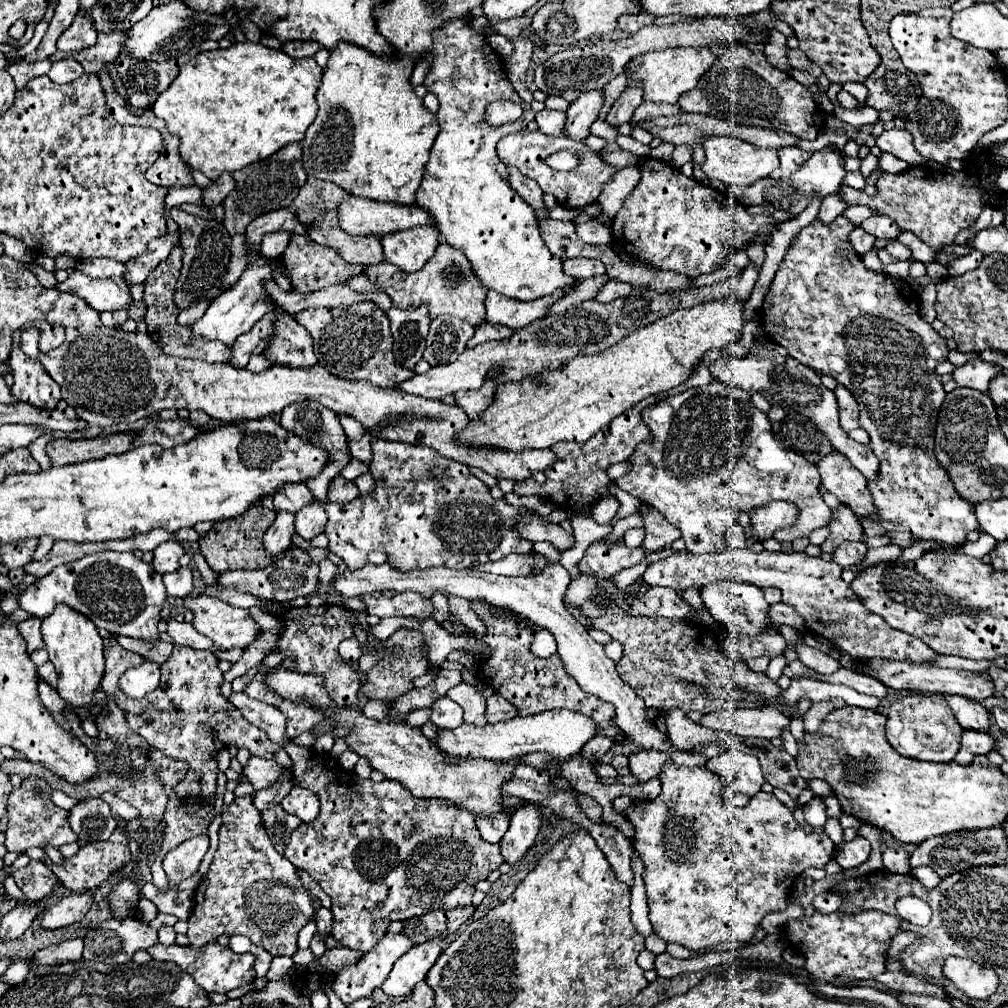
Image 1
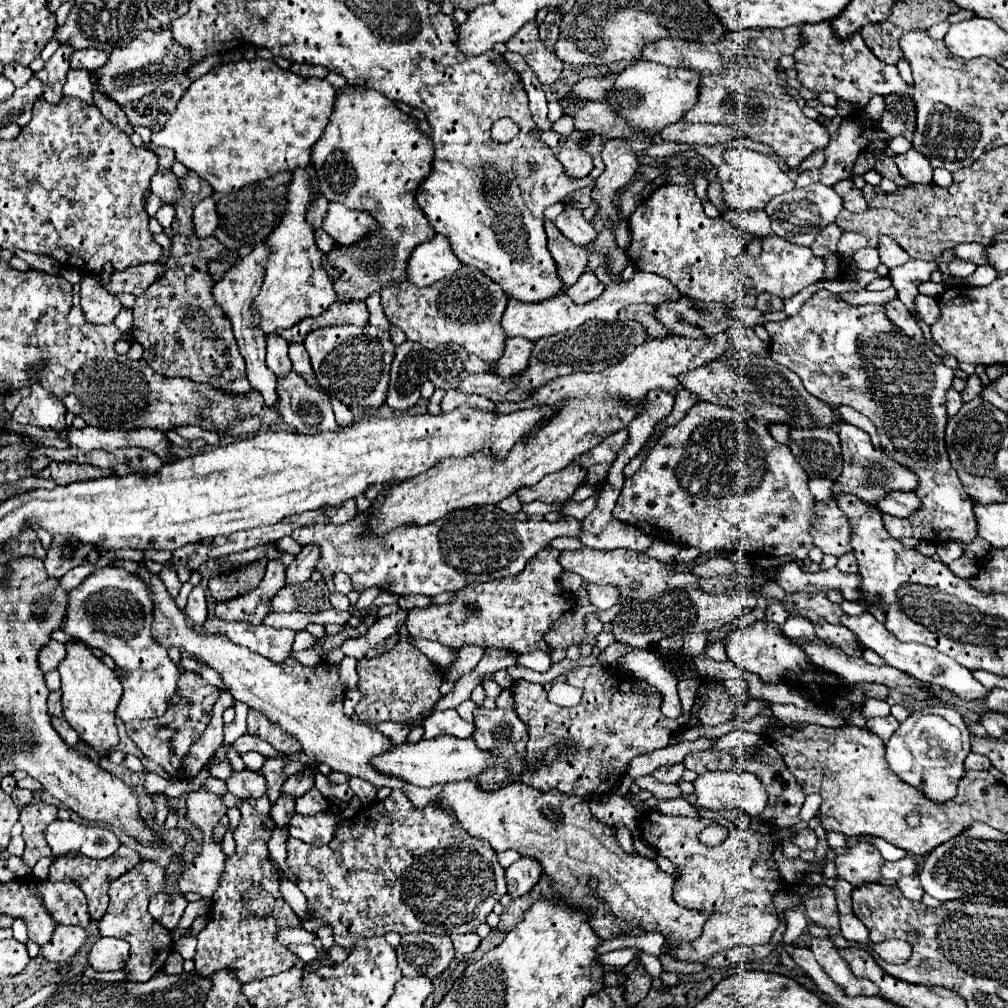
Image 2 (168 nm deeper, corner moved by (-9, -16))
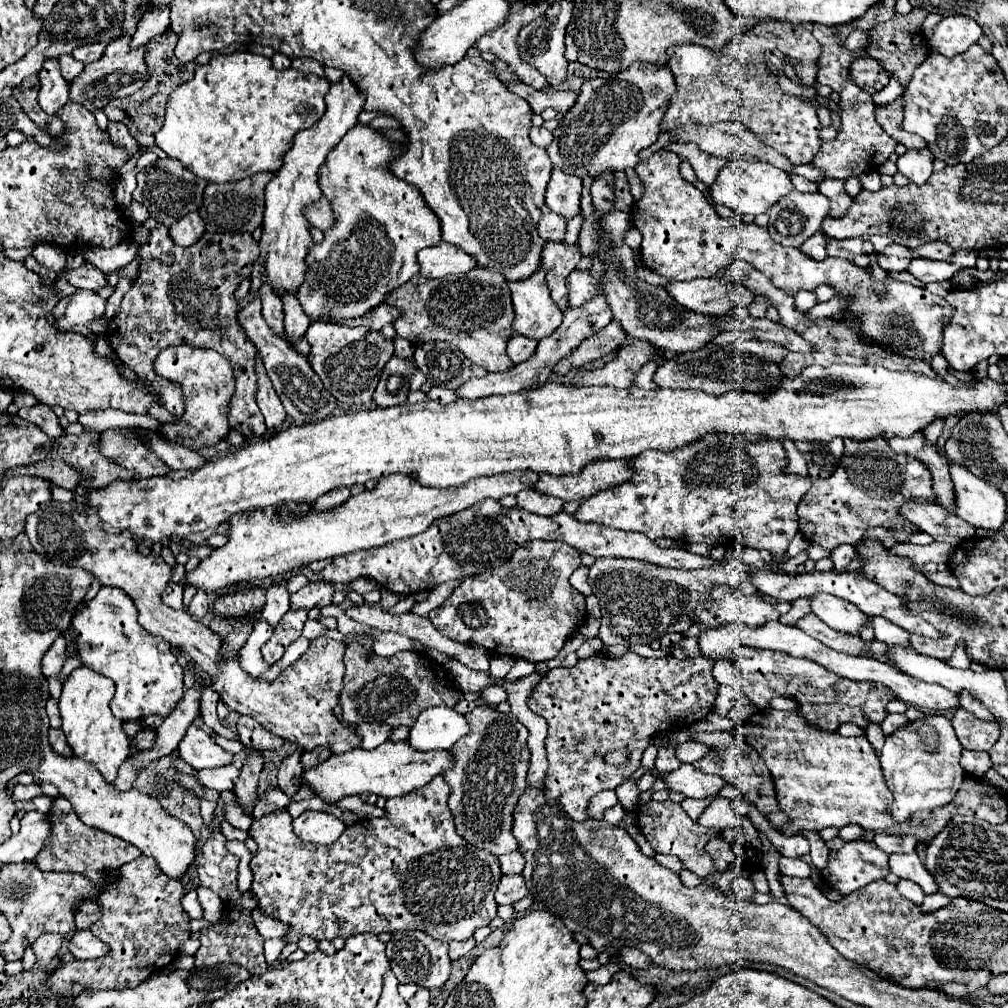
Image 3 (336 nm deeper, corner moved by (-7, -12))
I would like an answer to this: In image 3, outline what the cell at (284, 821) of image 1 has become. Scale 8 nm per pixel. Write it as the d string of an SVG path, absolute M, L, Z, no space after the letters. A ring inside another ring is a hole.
M300 750L294 752L292 756L288 756L280 768L278 768L278 788L282 792L286 792L286 796L294 798L294 794L298 792L298 776L304 772L302 766L300 766Z

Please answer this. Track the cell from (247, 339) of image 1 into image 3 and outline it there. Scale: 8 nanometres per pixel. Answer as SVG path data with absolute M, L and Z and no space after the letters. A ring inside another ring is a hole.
M378 304L378 308L372 308L366 316L354 318L354 320L332 320L334 324L348 324L348 326L370 326L372 330L380 330L384 324L392 324L400 312L394 306Z

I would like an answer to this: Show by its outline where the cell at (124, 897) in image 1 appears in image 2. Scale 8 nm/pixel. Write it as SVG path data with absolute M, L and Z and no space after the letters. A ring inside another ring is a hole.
M140 860L136 868L132 868L128 874L120 876L116 882L110 884L108 910L104 918L98 922L98 930L102 936L122 938L130 944L130 958L122 968L126 972L126 982L150 980L154 974L162 970L168 954L174 950L174 940L170 930L158 924L148 912L150 898L162 892L166 892L166 870L150 860Z

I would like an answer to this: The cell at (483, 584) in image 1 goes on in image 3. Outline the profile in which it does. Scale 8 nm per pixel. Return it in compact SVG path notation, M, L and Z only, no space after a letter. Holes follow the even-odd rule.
M598 637L591 640L586 640L576 651L576 654L579 659L585 659L601 652L603 646L603 642Z

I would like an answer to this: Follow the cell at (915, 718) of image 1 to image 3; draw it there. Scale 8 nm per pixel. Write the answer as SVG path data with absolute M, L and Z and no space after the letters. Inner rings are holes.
M936 718L936 726L932 726L928 720L908 722L894 734L886 736L884 748L880 750L880 766L884 770L888 788L894 794L890 814L896 822L910 820L914 812L944 806L956 796L964 780L960 752L962 746L954 736L954 728L950 728L950 720L946 718Z

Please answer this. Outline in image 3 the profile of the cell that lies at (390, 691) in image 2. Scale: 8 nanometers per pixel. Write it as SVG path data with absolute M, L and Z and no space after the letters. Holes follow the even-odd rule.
M350 642L346 646L344 664L346 674L340 704L344 708L344 722L354 726L362 722L386 722L392 728L412 726L426 708L454 706L460 696L448 676L448 670L422 652L406 650L382 658L366 650L362 644Z

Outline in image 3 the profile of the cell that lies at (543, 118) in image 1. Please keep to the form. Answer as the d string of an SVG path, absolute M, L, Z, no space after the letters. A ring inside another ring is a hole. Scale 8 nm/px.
M532 128L532 130L530 130L530 140L532 140L536 146L546 148L546 144L550 144L550 140L554 140L554 136L552 136L552 132L548 132L546 128Z

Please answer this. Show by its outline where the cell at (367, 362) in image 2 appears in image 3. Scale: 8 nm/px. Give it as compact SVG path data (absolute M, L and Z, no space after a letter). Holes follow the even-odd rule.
M312 322L306 330L306 340L310 344L310 366L320 376L324 388L340 402L340 404L358 404L372 406L372 394L378 386L382 370L390 356L394 354L392 340L384 338L378 330L366 326L342 326L330 322Z

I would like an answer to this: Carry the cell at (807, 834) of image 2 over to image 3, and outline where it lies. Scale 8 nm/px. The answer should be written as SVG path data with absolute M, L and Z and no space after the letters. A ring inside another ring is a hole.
M766 818L766 838L776 846L776 850L782 856L788 856L788 858L800 858L800 856L804 856L804 854L810 852L808 838L804 838L802 834L786 836L784 832L776 830L768 818Z

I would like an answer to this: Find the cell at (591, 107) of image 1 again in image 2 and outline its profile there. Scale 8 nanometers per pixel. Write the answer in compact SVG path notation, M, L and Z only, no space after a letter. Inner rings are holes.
M574 130L574 134L566 140L564 148L558 154L558 160L564 166L566 176L570 178L584 178L592 170L592 156L584 156L584 152L576 148L576 140L580 140L580 136L584 136L584 132Z

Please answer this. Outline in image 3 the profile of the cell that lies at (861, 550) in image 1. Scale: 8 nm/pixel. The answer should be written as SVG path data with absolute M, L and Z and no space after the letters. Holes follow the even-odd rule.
M846 544L838 546L836 550L832 550L832 556L830 556L830 558L832 558L832 562L834 562L834 568L842 572L842 570L852 562L854 554L856 554L854 546L846 546Z

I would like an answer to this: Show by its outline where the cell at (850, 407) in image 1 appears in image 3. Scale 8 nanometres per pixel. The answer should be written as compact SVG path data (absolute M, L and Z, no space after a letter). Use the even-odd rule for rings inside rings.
M844 440L844 456L838 470L830 478L812 480L812 488L798 504L800 532L808 542L828 552L840 544L856 544L872 526L898 530L896 542L906 542L912 532L918 532L914 524L898 514L898 508L908 498L934 502L932 476L922 462L892 452L886 440L864 440L862 444Z

